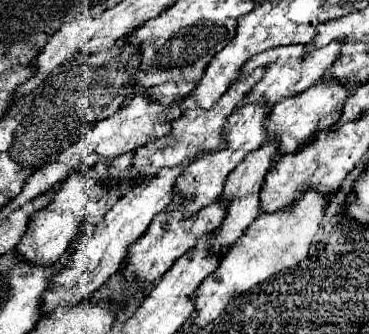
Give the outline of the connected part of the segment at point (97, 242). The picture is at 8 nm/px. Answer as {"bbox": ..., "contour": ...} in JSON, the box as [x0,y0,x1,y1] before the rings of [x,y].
{"bbox":[42,160,190,314],"contour":[[[188,160],[188,164],[180,164],[180,168],[162,168],[152,180],[144,180],[144,184],[140,184],[140,188],[134,188],[134,190],[130,190],[124,198],[120,198],[120,200],[106,212],[106,216],[96,222],[96,226],[92,228],[92,234],[88,234],[88,230],[86,230],[86,232],[82,232],[82,234],[78,236],[78,240],[76,240],[78,244],[76,244],[76,250],[74,250],[74,254],[72,254],[70,264],[66,264],[66,266],[54,276],[52,288],[44,294],[44,308],[42,308],[42,314],[52,312],[56,306],[70,306],[70,304],[76,304],[76,302],[82,302],[82,300],[90,298],[90,296],[94,294],[94,290],[100,288],[100,286],[122,266],[122,262],[124,262],[124,258],[126,258],[126,254],[128,254],[128,248],[146,232],[146,228],[150,226],[152,218],[154,218],[158,212],[166,210],[168,204],[172,204],[172,200],[174,200],[174,196],[176,196],[176,194],[174,194],[176,178],[178,178],[188,166],[190,166],[190,160]]]}

